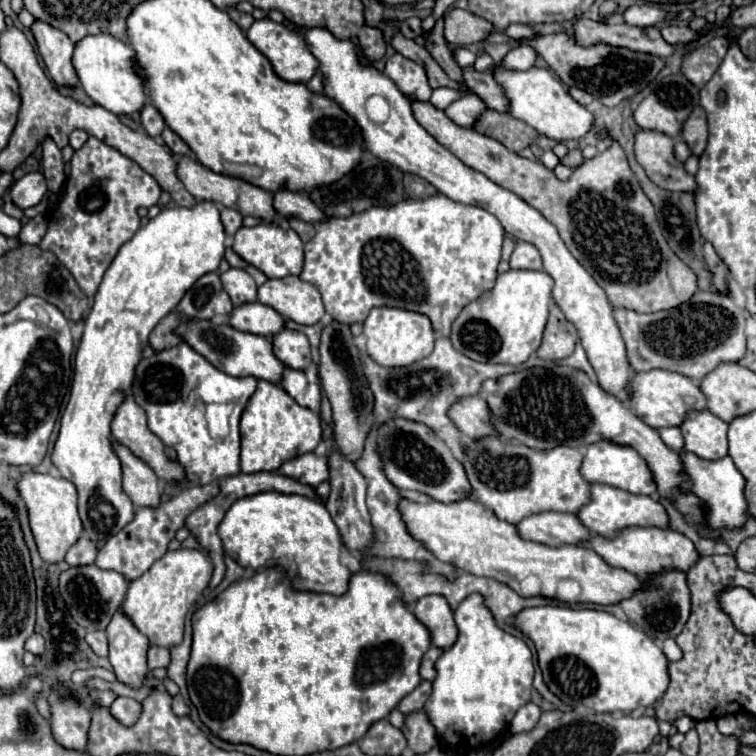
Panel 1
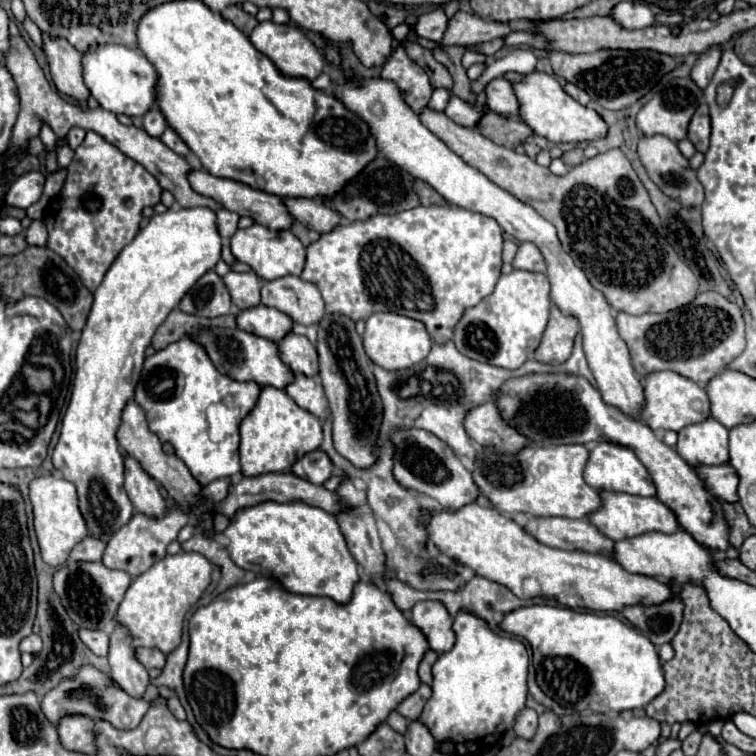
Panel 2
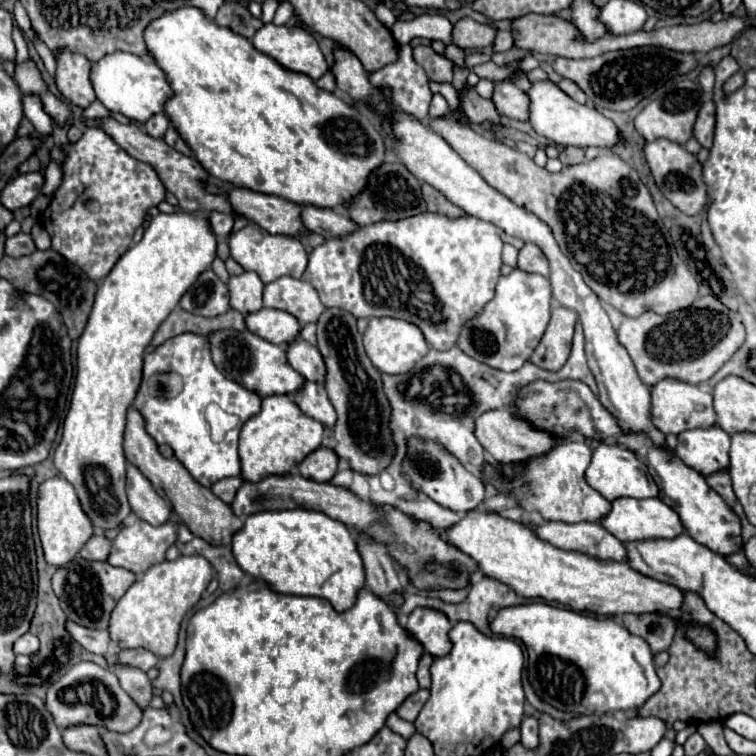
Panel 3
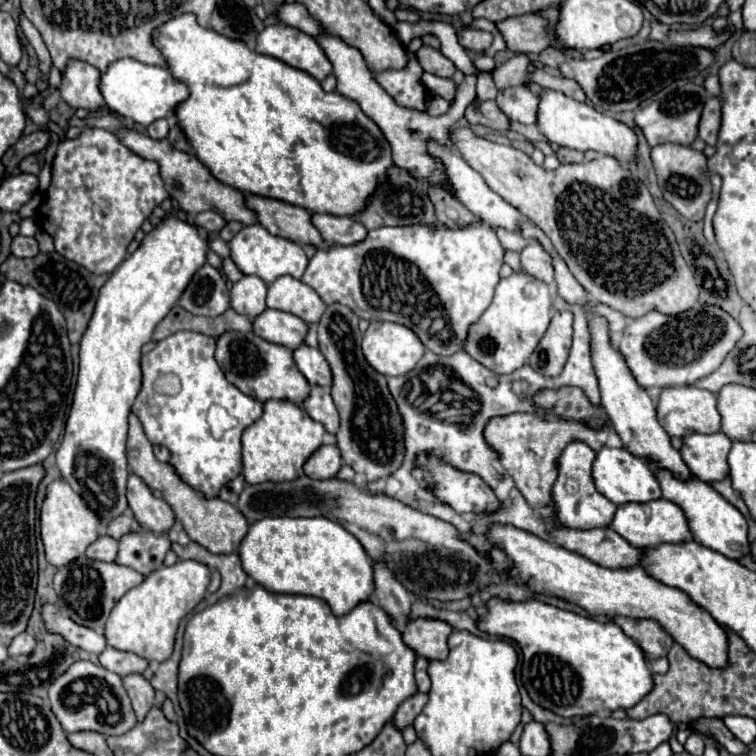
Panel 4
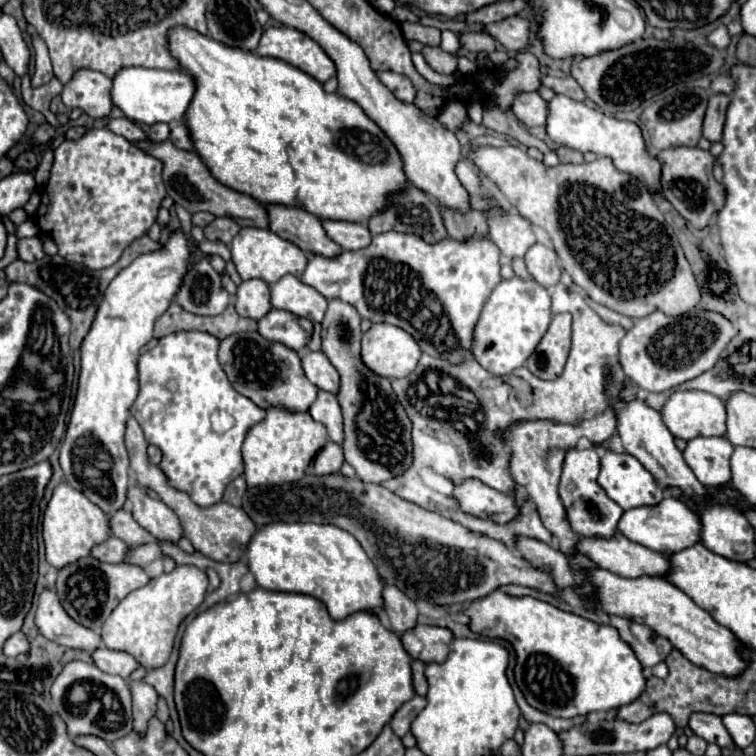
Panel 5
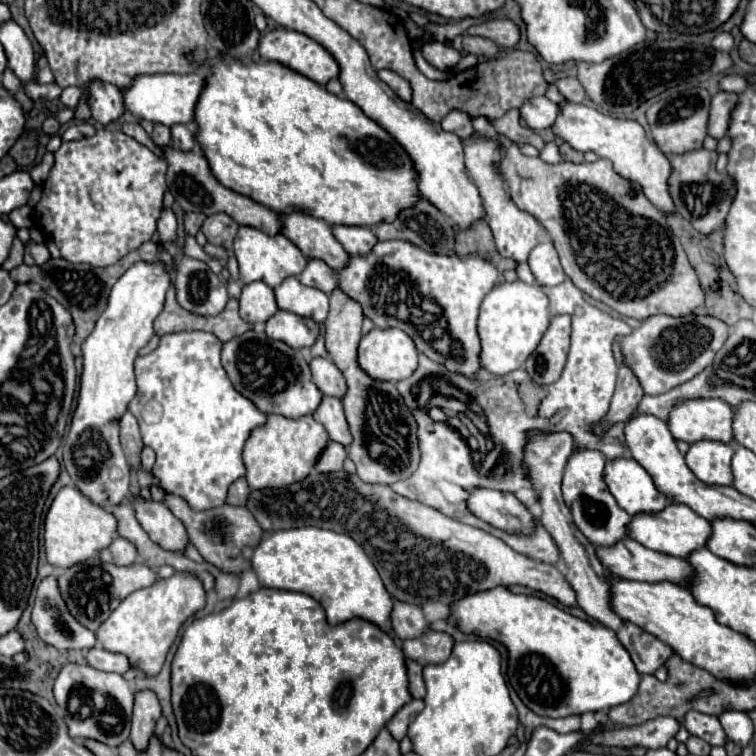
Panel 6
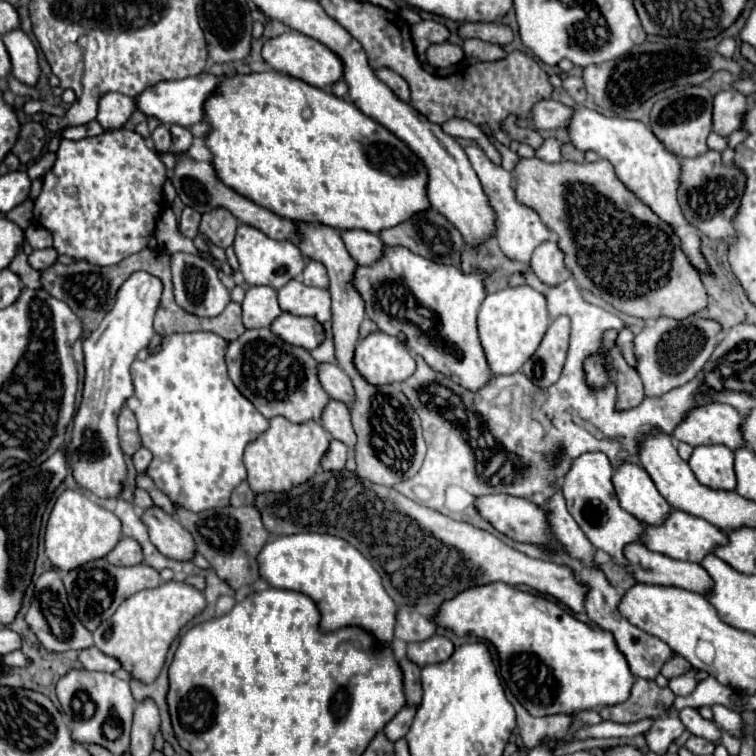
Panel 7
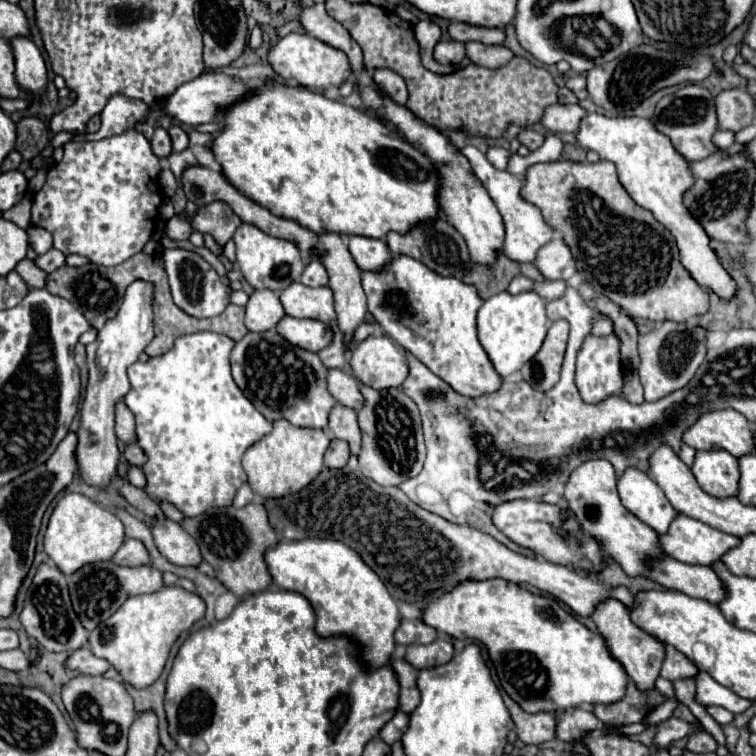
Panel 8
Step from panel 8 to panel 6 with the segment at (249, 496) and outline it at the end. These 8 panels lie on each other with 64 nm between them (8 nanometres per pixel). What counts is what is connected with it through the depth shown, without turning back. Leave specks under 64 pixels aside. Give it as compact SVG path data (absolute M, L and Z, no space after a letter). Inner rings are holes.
M238 478L238 480L228 488L226 502L232 504L232 506L244 506L248 494L250 494L250 488L248 488L248 484L246 484L246 478Z

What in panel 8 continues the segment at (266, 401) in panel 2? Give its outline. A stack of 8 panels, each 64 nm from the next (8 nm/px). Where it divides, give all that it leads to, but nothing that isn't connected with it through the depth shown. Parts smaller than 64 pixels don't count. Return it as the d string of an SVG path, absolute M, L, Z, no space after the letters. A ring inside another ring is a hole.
M274 420L272 432L252 444L242 458L250 488L262 498L278 498L292 494L292 490L300 490L300 486L308 486L322 470L322 458L328 446L330 436L320 428L296 428L288 420Z

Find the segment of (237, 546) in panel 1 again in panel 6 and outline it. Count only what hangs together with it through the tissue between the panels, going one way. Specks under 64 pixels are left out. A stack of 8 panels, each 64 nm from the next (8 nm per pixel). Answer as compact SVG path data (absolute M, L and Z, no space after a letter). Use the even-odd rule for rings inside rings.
M316 526L274 530L258 542L250 562L264 588L294 590L316 598L324 606L330 624L342 624L348 618L364 618L384 632L390 632L388 610L392 610L392 598L384 590L382 578L362 546L348 534Z

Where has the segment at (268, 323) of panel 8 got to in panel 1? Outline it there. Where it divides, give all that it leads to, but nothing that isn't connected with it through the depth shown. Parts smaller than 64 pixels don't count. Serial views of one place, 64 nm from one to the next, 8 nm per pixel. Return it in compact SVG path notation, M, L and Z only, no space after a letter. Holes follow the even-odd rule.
M230 268L226 272L220 274L220 282L224 286L224 290L228 292L230 300L234 306L240 306L244 302L254 302L256 300L256 282L254 278L240 268Z

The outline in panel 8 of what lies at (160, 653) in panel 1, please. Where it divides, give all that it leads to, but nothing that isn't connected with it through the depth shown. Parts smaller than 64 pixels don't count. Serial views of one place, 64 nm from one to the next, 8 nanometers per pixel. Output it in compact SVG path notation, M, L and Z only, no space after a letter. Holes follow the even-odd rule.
M90 648L74 650L68 658L68 666L74 670L80 670L82 674L104 674L108 668L112 668L108 660L94 656Z

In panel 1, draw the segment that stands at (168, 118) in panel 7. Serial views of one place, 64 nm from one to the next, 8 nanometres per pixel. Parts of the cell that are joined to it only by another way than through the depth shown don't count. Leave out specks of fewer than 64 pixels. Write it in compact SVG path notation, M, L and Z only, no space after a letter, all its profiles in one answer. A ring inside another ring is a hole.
M106 32L84 36L74 44L72 66L82 90L92 98L94 104L114 114L132 114L142 110L146 102L144 80L136 74L136 64L132 62L132 46L124 38L116 38Z

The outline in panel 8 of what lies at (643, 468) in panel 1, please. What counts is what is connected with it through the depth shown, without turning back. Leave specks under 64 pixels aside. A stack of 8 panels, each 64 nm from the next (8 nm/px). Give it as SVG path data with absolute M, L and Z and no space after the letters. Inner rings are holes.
M626 468L626 472L618 476L618 496L626 510L630 510L658 534L664 534L672 518L678 514L660 486L656 486L656 482L638 468Z

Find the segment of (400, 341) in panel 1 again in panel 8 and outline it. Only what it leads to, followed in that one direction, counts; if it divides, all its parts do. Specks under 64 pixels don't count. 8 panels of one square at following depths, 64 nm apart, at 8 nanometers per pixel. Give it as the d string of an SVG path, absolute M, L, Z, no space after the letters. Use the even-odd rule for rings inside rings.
M386 334L368 336L356 344L350 354L350 368L360 382L376 390L396 388L410 374L406 352Z

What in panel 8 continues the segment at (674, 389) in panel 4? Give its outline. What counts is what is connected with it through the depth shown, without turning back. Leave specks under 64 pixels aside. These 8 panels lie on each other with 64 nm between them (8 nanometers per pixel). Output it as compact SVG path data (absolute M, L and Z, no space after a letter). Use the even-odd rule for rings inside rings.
M710 410L698 416L698 420L684 430L682 442L696 450L708 450L708 446L720 446L732 456L750 454L752 450L752 428L748 420L732 410Z

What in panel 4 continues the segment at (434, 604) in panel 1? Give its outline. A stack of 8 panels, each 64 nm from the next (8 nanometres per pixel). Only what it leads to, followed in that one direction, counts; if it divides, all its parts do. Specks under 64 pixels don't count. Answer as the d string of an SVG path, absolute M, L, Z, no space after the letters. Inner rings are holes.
M414 618L406 624L402 632L404 642L418 654L428 660L444 660L448 656L448 636L452 626L442 620Z

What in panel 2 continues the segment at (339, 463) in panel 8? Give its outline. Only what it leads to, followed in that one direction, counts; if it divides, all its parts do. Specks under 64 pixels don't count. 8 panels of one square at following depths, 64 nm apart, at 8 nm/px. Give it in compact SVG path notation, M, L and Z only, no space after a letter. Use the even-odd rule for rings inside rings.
M314 450L314 452L302 456L300 460L296 460L290 470L296 476L300 476L312 484L322 484L332 476L334 464L324 450Z

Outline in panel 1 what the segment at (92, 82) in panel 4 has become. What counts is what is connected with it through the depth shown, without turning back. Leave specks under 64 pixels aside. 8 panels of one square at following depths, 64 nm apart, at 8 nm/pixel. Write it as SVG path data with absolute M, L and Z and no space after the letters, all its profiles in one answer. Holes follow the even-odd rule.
M34 20L34 24L30 26L32 34L34 34L34 40L36 40L36 46L38 46L38 52L50 72L50 76L54 78L56 84L76 84L78 78L76 78L76 72L72 70L72 42L70 38L42 22L42 20Z

